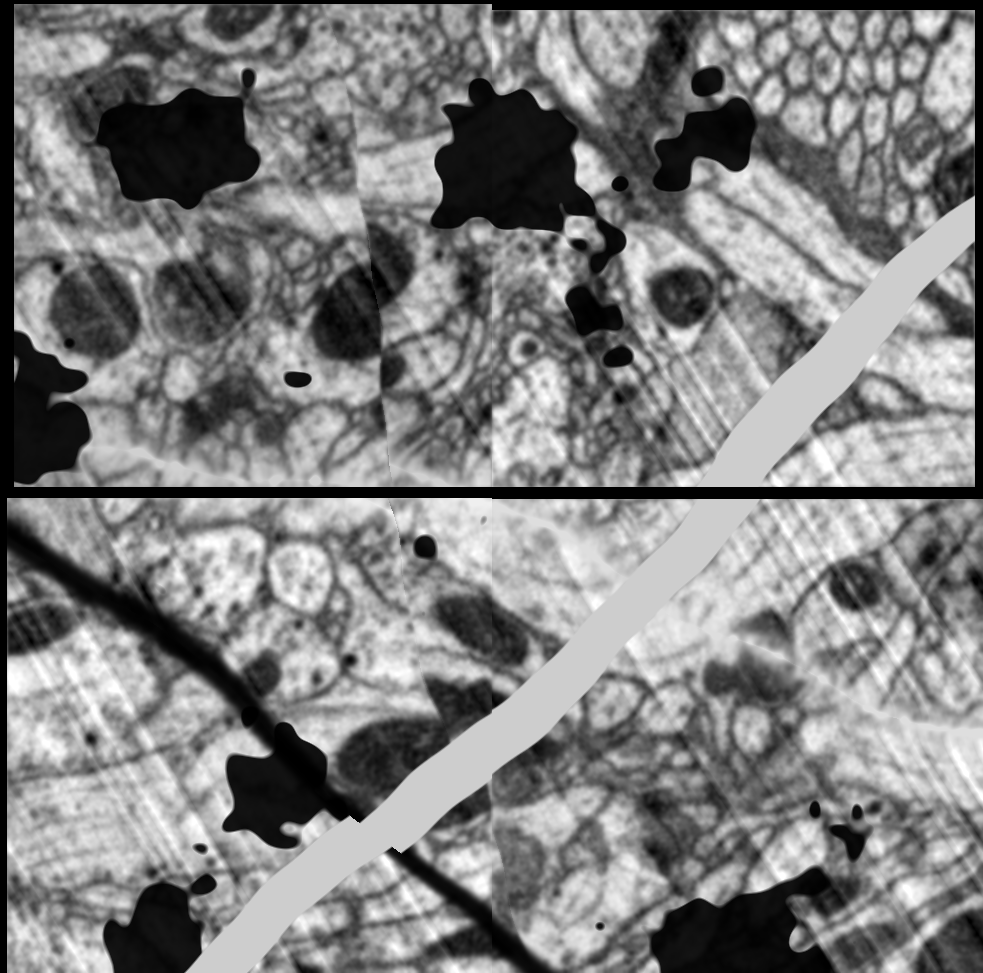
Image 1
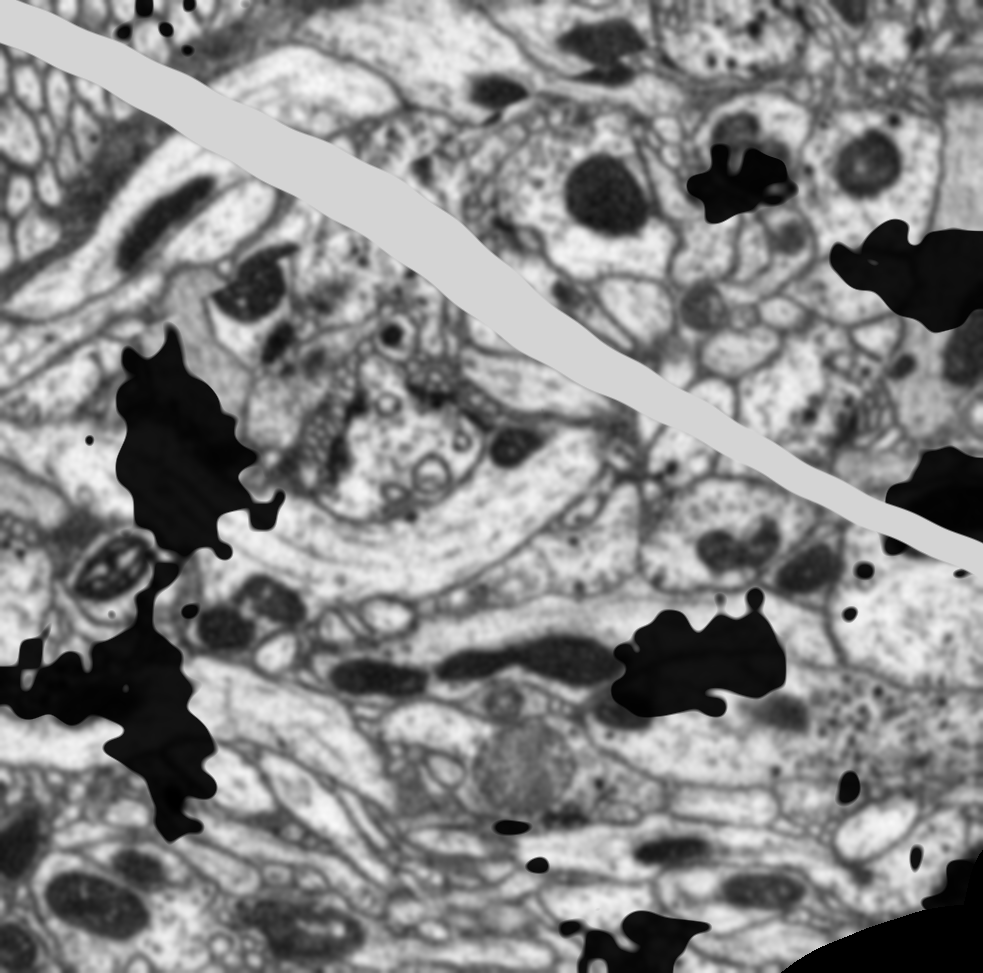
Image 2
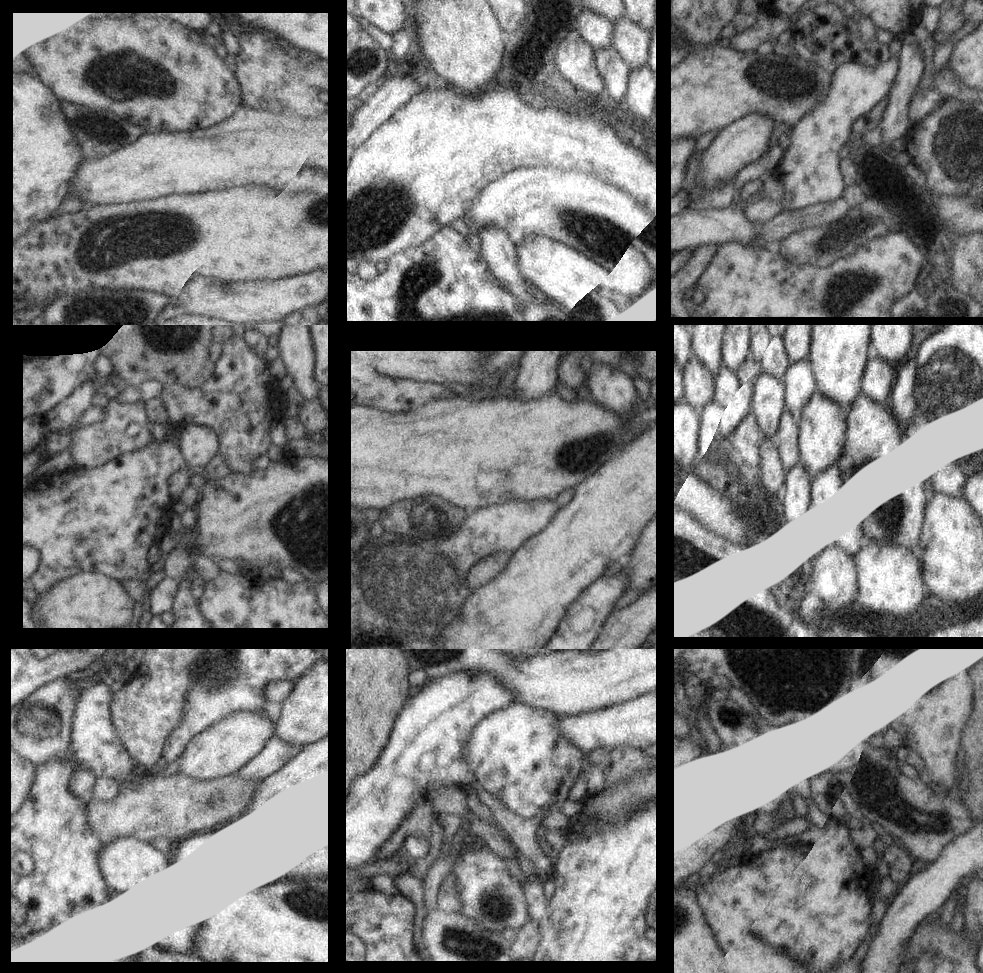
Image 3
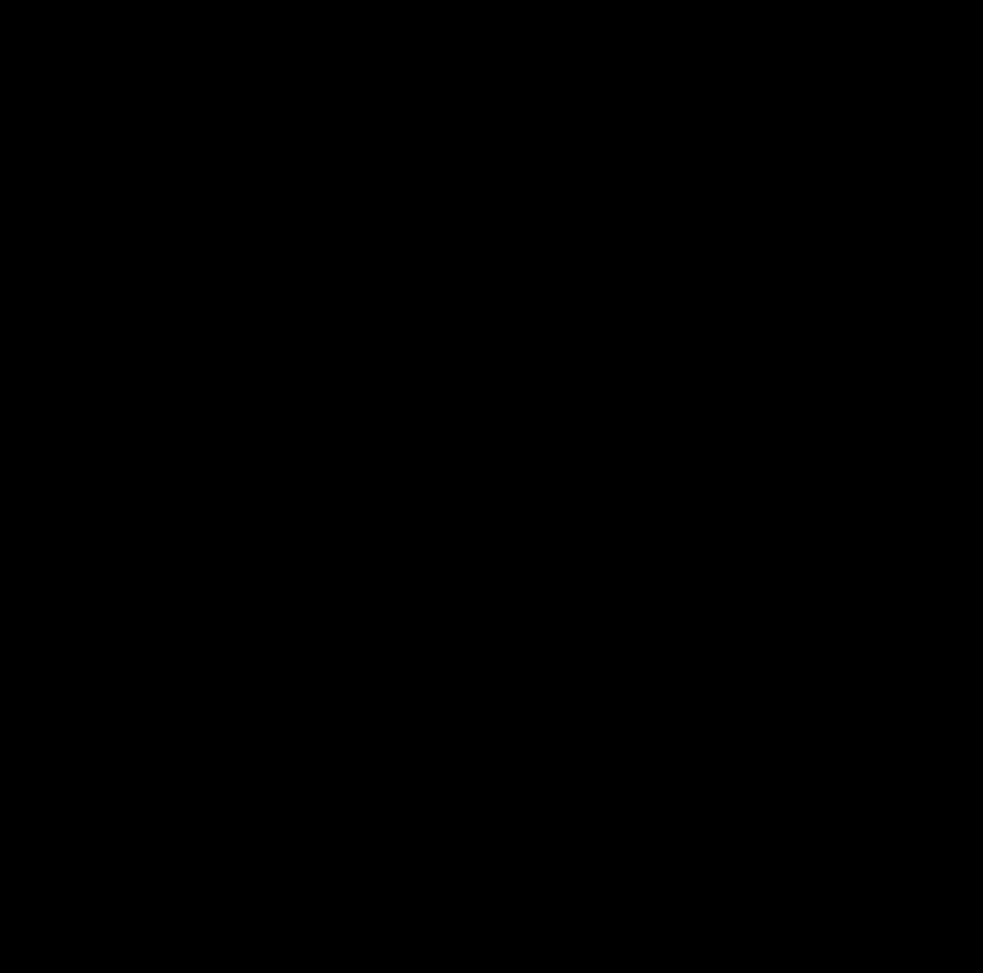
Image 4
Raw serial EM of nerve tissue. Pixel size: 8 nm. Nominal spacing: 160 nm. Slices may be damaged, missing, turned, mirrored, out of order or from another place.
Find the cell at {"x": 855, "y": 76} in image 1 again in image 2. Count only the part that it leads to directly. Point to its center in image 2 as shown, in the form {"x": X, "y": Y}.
{"x": 95, "y": 9}

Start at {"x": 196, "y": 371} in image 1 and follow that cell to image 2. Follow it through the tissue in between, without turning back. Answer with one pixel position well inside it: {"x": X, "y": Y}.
{"x": 751, "y": 253}

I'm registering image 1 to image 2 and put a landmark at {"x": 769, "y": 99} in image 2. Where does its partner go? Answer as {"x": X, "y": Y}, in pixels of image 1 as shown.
{"x": 189, "y": 229}

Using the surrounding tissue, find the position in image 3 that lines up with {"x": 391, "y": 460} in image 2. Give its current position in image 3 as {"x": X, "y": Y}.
{"x": 821, "y": 879}

